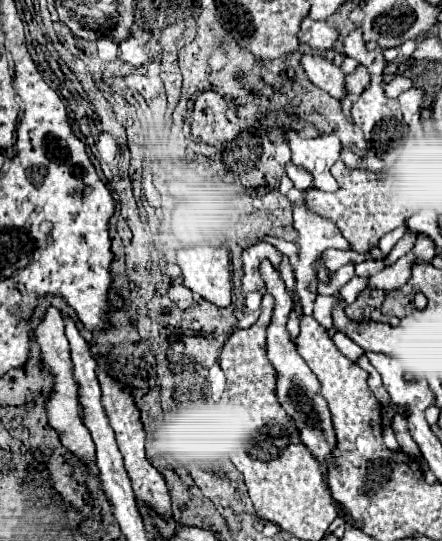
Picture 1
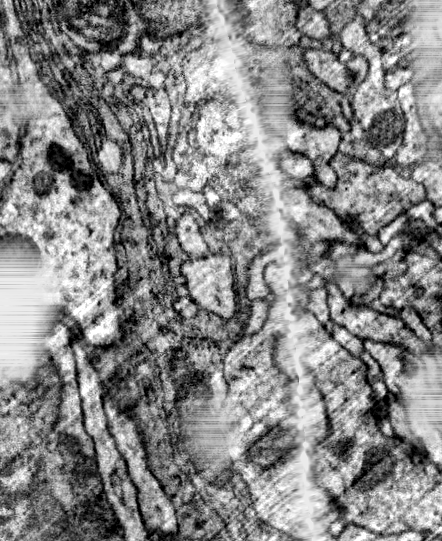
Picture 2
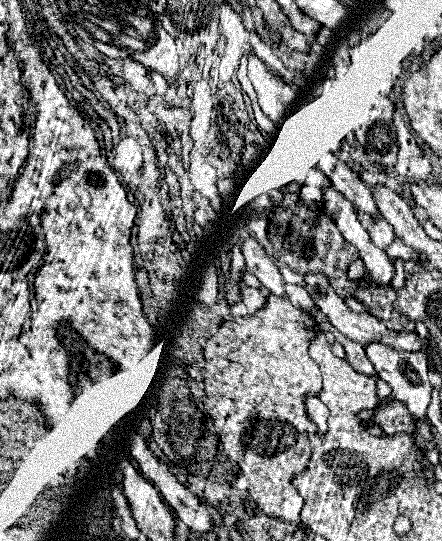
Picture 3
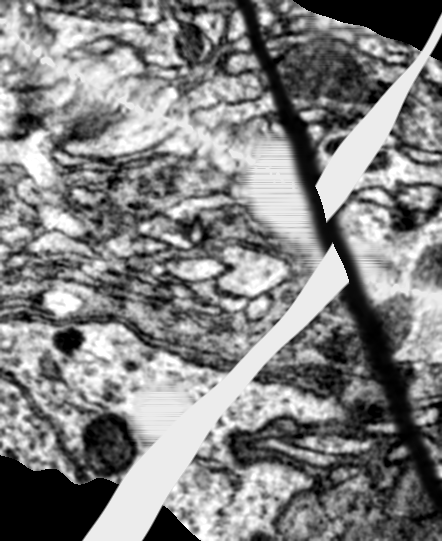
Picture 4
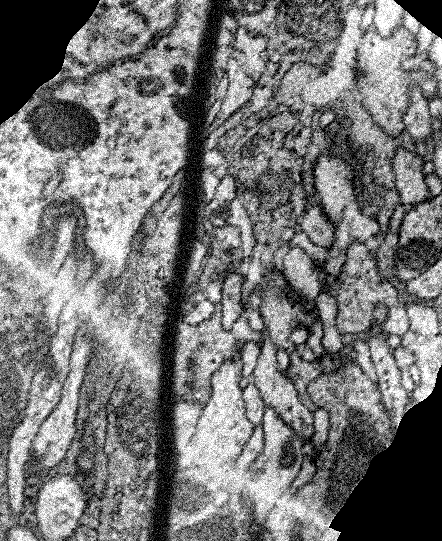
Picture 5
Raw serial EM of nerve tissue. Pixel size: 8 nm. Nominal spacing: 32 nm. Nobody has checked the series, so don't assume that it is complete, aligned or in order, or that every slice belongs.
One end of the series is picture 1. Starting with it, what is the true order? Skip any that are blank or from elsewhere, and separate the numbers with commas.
1, 2, 5, 4, 3

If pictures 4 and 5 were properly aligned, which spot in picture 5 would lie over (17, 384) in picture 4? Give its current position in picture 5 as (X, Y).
(142, 55)

